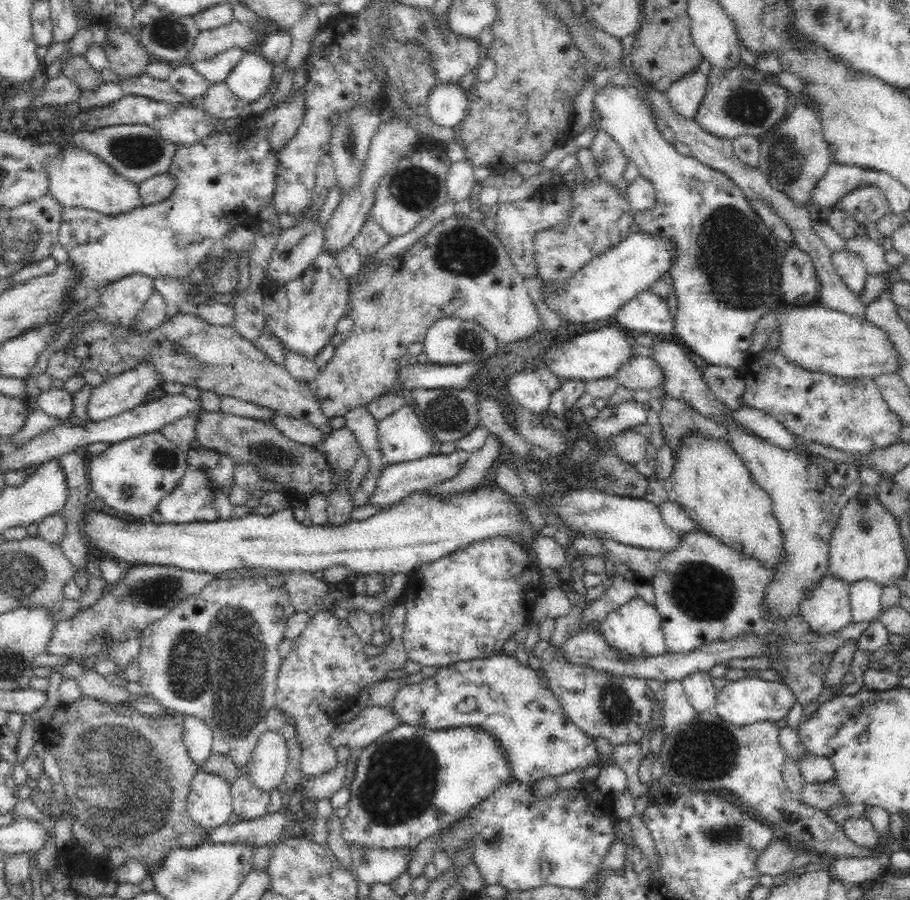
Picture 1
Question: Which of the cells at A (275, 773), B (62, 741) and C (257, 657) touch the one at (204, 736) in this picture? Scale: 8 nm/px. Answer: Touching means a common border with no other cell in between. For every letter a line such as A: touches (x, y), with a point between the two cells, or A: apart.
A: apart
B: touches (186, 747)
C: touches (206, 725)

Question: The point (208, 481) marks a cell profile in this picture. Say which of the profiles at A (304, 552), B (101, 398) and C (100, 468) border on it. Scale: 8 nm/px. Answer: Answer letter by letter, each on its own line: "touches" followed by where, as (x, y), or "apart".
A: touches (199, 521)
B: apart
C: touches (178, 480)

